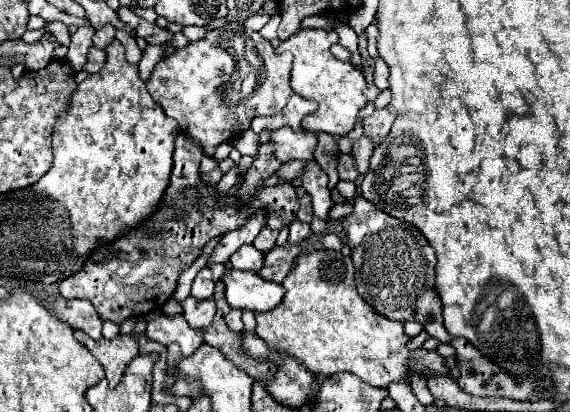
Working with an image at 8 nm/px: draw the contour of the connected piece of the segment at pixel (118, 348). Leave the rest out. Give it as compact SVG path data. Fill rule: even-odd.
M75 329L75 337L99 359L99 363L105 367L105 375L109 381L109 387L113 389L129 361L139 353L139 341L133 335L117 335L113 339L91 339L83 331Z

